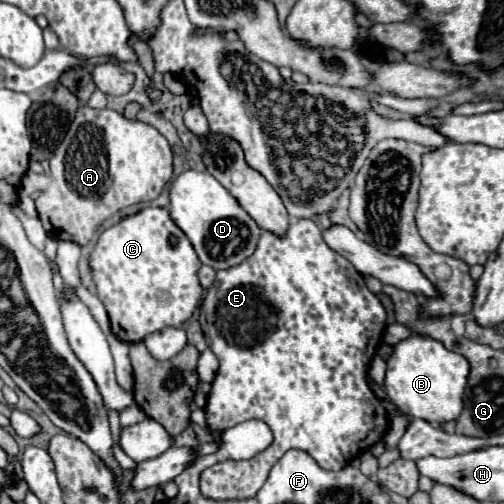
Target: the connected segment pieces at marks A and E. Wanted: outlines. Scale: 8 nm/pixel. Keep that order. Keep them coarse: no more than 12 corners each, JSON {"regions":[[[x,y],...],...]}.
{"regions":[[[81,106],[49,174],[25,176],[49,236],[85,246],[173,174],[167,138]],[[313,220],[219,270],[213,430],[273,444],[203,471],[253,498],[291,448],[341,470],[389,416],[386,312]]]}

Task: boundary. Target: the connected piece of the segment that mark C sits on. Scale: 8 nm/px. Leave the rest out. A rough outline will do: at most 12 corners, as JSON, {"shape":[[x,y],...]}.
{"shape":[[167,208],[107,228],[91,254],[111,332],[179,328],[201,262]]}

